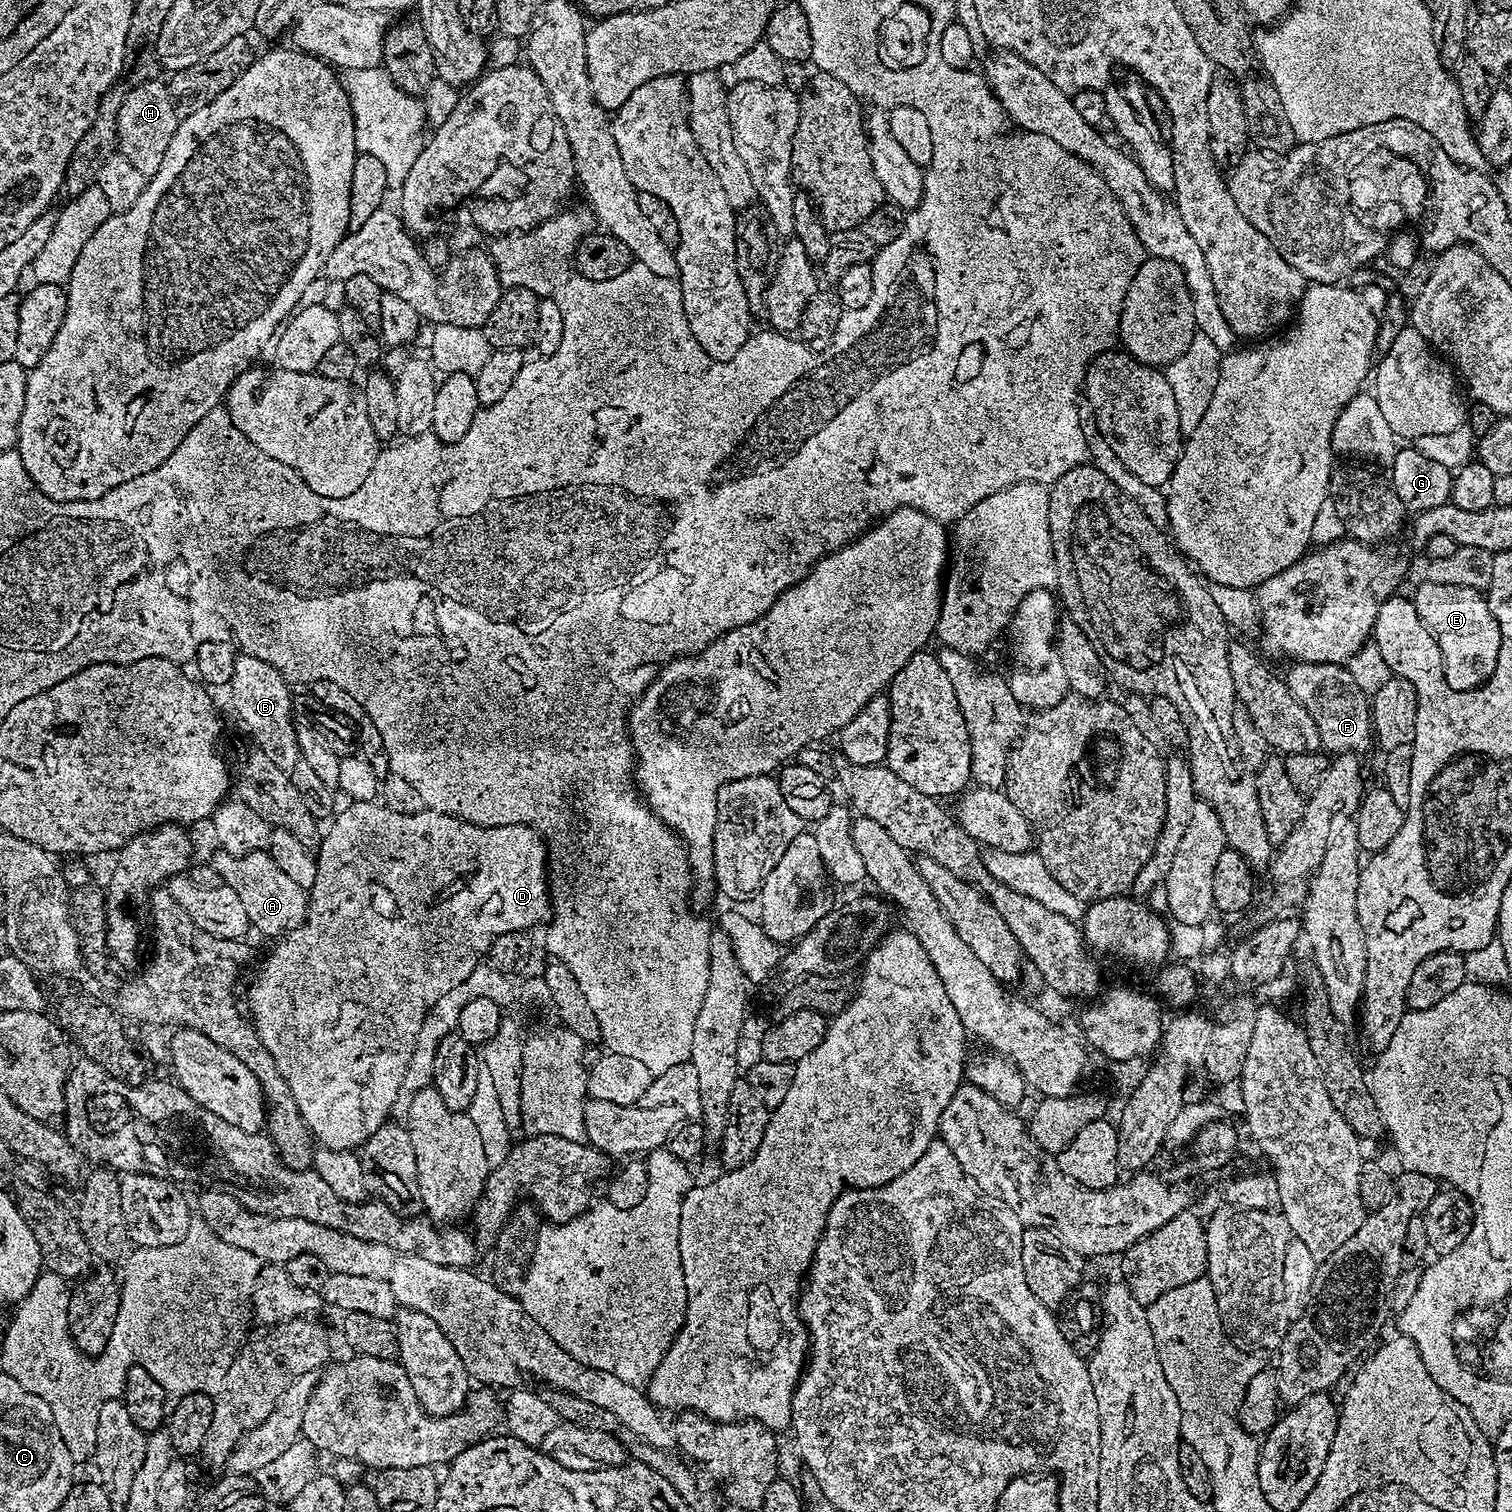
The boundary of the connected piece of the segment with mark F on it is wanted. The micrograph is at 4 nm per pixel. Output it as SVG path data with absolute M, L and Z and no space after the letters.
M1299 662L1291 665L1292 669L1286 673L1288 689L1314 718L1314 726L1318 726L1320 747L1325 753L1332 752L1364 752L1368 747L1373 747L1374 733L1372 730L1372 710L1370 707L1369 693L1362 691L1358 682L1348 673L1347 667L1338 664L1302 664Z

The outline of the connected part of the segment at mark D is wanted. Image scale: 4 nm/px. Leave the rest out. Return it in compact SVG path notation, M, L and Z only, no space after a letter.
M371 800L370 802L352 802L335 813L331 817L332 825L326 828L323 833L318 851L315 853L316 865L318 866L318 878L314 878L314 886L308 892L308 913L306 918L294 930L284 933L275 941L276 944L272 948L272 953L264 960L264 968L260 968L256 972L256 981L248 988L248 1008L251 1019L254 1021L254 1027L260 1036L260 1041L264 1044L264 1049L274 1058L276 1068L280 1071L280 1076L290 1086L290 1094L294 1094L294 1102L298 1102L302 1118L306 1122L306 1126L311 1130L313 1137L323 1147L333 1148L336 1151L356 1150L360 1145L366 1142L366 1138L370 1138L370 1134L374 1134L374 1130L378 1130L378 1126L382 1126L388 1119L394 1106L395 1099L398 1098L398 1088L402 1085L403 1074L410 1063L411 1054L414 1052L415 1040L418 1038L419 1030L422 1029L423 1019L426 1018L427 1012L432 1006L438 1002L438 998L445 997L450 990L459 986L473 974L475 968L479 964L485 963L490 946L494 942L494 938L498 938L502 934L510 934L511 932L522 932L532 930L535 924L543 925L545 921L552 915L552 902L550 899L550 885L548 883L548 846L544 843L541 833L537 832L529 824L511 824L510 826L494 826L493 828L483 828L477 824L471 824L465 820L460 820L457 816L451 816L445 812L434 812L425 810L423 812L415 812L414 814L400 814L398 810L390 810L384 807L383 803Z

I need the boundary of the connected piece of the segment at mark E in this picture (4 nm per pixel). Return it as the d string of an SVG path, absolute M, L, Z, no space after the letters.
M1424 580L1415 585L1410 597L1424 625L1438 642L1444 663L1444 681L1456 692L1478 688L1494 674L1500 649L1500 627L1484 592L1466 586L1442 586Z

